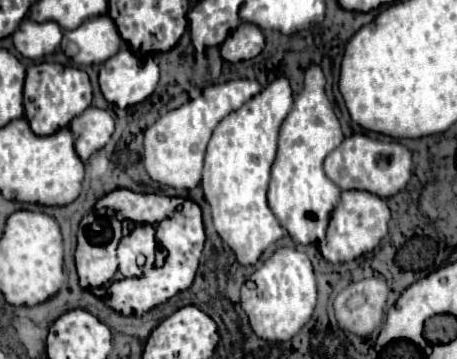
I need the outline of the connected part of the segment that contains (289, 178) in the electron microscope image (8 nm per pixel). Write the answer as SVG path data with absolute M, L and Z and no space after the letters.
M308 68L304 90L294 98L294 108L282 122L268 188L268 204L274 216L298 244L312 244L326 236L330 214L340 202L340 188L324 174L322 162L342 138L340 122L324 94L324 74L320 68Z

